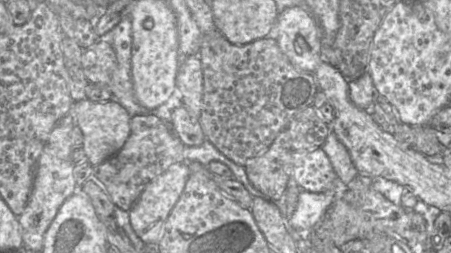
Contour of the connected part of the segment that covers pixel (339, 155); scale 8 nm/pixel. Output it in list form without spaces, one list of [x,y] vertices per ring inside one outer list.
[[[333,130],[329,132],[321,148],[325,151],[332,163],[338,177],[339,185],[347,186],[359,172],[355,167],[347,148],[338,139]]]

